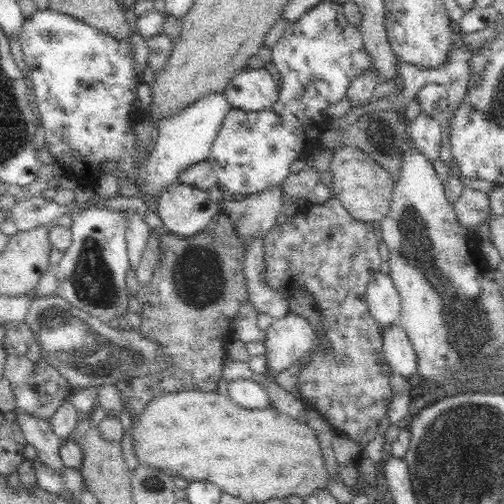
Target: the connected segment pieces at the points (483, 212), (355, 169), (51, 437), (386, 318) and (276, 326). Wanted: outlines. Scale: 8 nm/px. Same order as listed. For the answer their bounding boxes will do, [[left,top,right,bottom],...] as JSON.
[[454,187,490,228],[328,146,394,224],[14,408,65,469],[366,271,401,328],[263,312,314,382]]

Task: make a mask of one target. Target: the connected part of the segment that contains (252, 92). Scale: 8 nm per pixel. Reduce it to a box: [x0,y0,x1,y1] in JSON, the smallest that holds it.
[226,68,278,112]

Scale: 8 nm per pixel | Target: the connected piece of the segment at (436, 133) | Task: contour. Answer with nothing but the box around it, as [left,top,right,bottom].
[408,113,441,163]

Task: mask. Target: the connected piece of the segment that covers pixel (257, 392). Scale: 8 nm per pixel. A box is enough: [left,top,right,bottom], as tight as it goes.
[227,379,270,410]

